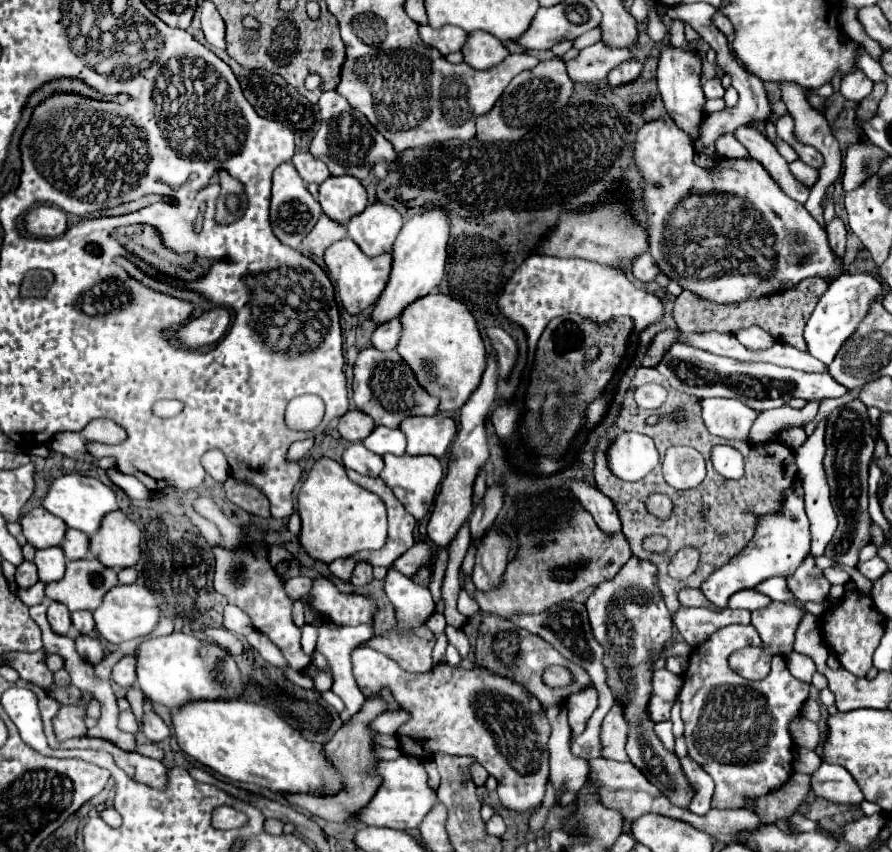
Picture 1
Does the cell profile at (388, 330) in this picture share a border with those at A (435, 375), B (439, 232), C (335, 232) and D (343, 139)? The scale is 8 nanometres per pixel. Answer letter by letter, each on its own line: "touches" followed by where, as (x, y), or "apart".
A: touches (400, 333)
B: touches (387, 320)
C: apart
D: apart

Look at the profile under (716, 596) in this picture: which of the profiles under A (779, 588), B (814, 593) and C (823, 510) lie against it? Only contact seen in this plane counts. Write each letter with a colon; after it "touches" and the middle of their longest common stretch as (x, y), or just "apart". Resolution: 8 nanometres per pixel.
A: touches (770, 577)
B: touches (798, 567)
C: touches (806, 516)

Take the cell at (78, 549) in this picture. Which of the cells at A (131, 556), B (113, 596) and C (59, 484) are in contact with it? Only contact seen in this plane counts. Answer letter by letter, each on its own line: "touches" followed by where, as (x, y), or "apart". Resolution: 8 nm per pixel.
A: touches (88, 547)
B: apart
C: touches (78, 530)

